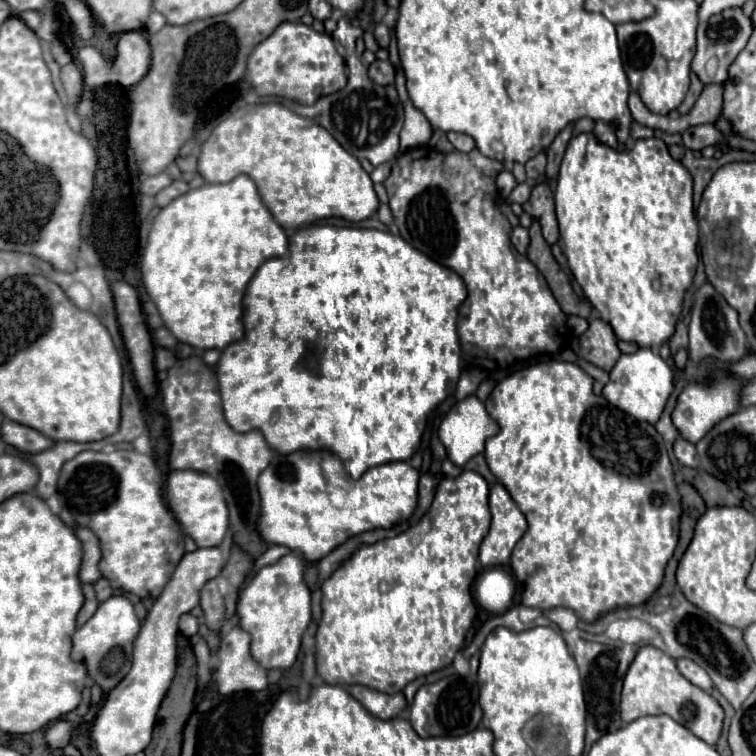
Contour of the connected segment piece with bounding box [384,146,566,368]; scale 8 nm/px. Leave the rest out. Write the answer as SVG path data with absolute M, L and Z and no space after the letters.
M418 148L400 152L392 166L390 176L384 180L384 188L388 192L388 204L394 216L394 224L400 230L400 236L422 250L432 260L452 268L464 280L468 296L458 306L458 336L462 348L470 348L474 352L464 352L468 362L480 364L484 368L496 368L502 364L510 364L514 360L526 360L540 354L558 352L566 340L566 314L560 310L554 300L544 276L536 270L530 260L522 260L510 238L508 230L512 224L498 208L498 188L496 176L504 170L504 162L486 158L478 148L464 154L452 150L448 154L434 152L432 148Z

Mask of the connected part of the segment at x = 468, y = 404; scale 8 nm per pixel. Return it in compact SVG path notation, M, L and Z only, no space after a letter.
M468 396L462 402L458 402L442 420L440 430L438 430L438 438L444 444L448 458L452 460L454 466L464 466L472 456L484 452L484 442L486 438L494 436L500 430L498 422L494 418L490 418L490 414L486 412L484 404L476 398L476 396Z

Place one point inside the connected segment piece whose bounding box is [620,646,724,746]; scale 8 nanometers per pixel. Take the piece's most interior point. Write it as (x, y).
(652, 685)

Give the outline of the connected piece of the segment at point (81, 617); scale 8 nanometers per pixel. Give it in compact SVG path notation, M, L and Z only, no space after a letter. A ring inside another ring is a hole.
M84 584L84 586L82 586L82 592L84 592L84 606L82 606L82 610L78 612L78 620L76 620L76 626L78 626L78 628L80 628L88 618L92 618L92 614L94 614L96 608L98 608L98 600L96 600L96 594L94 594L92 584Z

